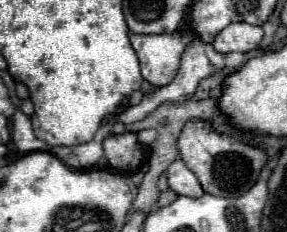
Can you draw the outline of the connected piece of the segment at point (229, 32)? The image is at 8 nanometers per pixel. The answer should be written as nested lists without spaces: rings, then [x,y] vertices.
[[[231,23],[215,37],[213,47],[219,53],[231,53],[231,51],[247,53],[247,51],[253,51],[261,39],[263,39],[261,27],[255,27],[249,23]]]

